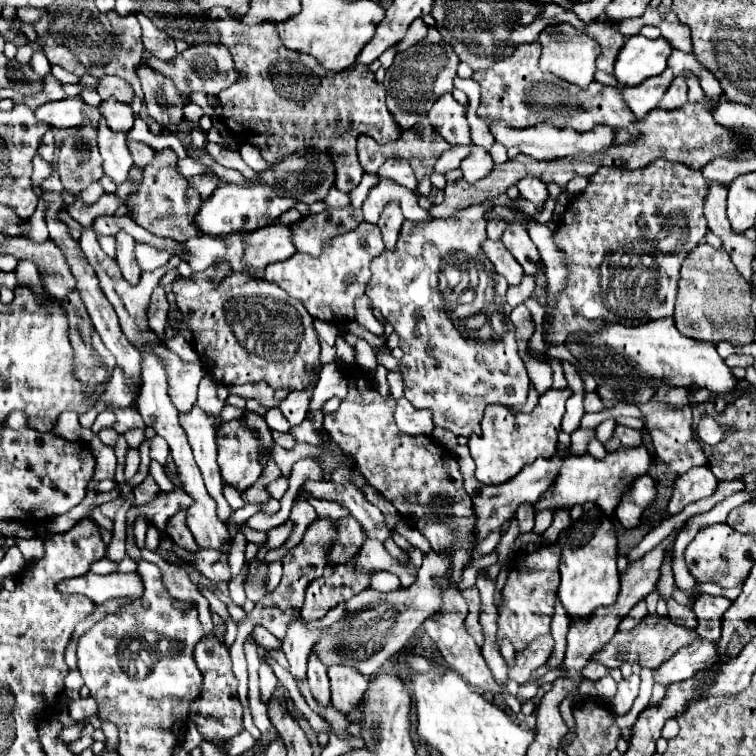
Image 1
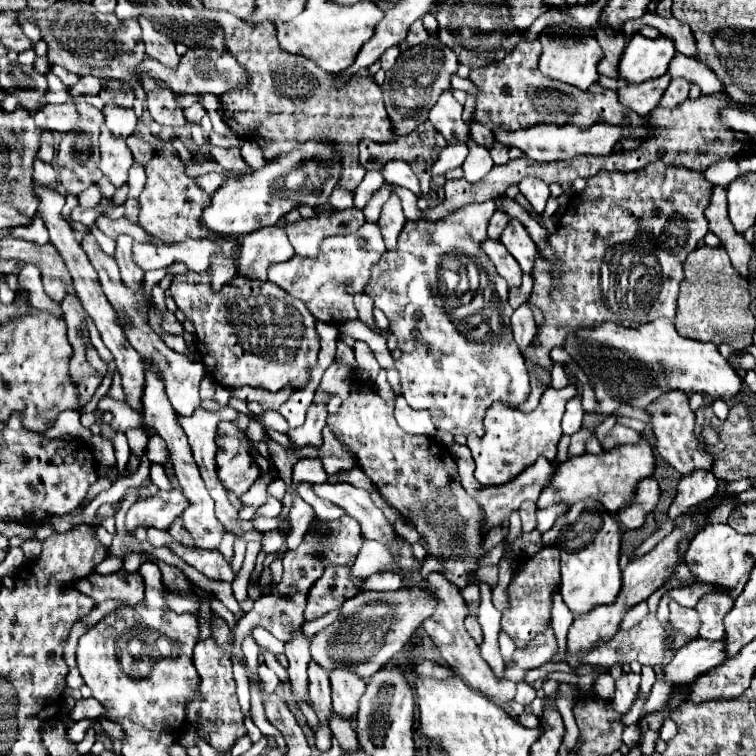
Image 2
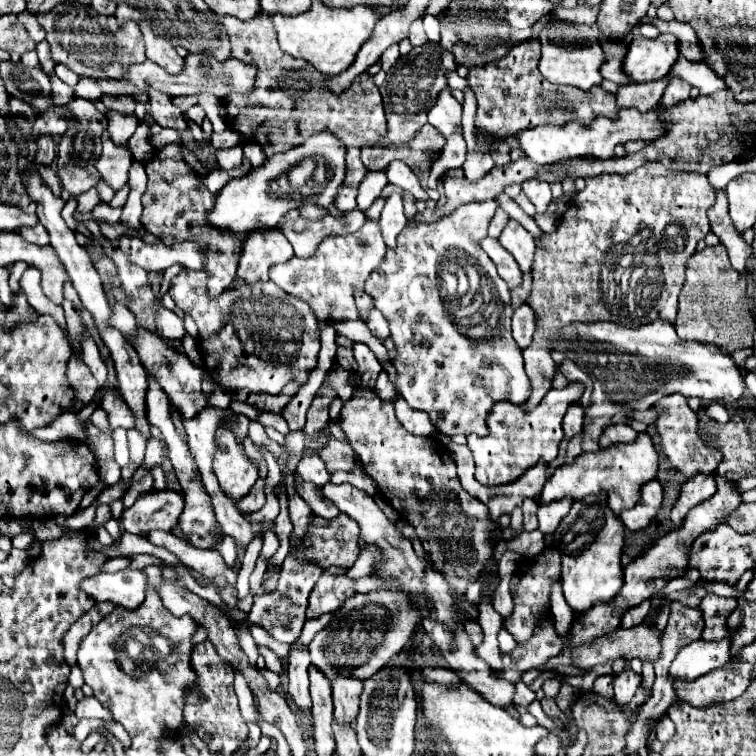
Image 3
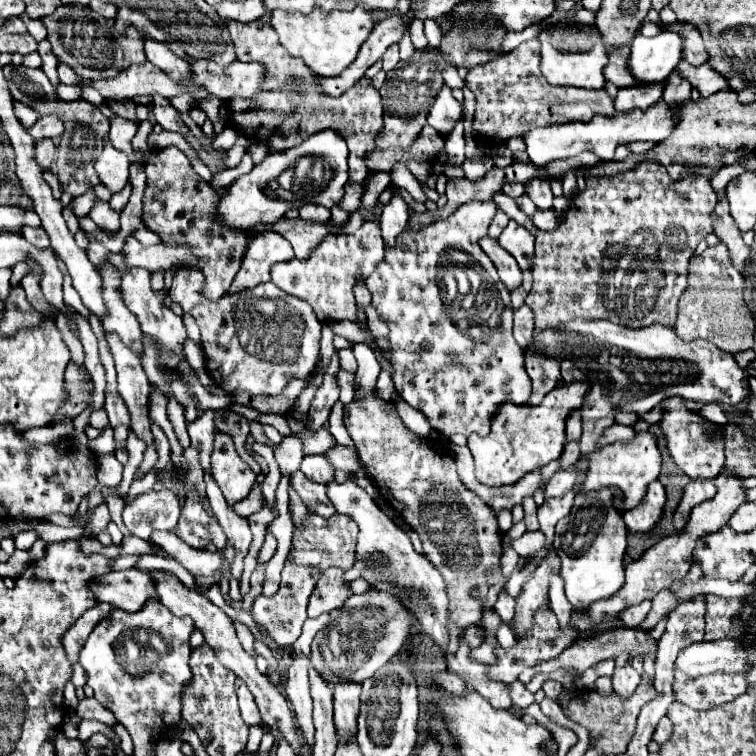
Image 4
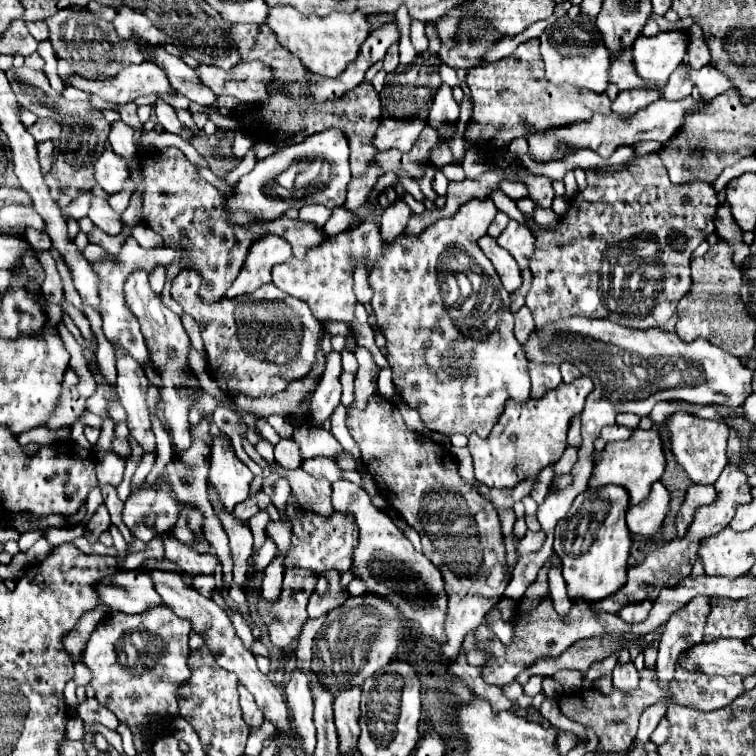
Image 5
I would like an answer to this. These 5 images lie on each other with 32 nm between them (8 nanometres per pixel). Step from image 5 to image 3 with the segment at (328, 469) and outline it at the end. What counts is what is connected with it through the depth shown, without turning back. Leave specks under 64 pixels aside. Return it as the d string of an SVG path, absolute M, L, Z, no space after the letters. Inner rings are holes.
M316 454L304 455L297 466L296 473L304 480L320 486L328 483L331 477L324 460Z

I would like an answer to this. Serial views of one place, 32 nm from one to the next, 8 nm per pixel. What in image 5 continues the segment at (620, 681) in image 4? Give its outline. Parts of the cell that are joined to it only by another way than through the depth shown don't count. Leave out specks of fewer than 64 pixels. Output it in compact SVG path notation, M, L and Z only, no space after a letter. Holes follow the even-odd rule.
M632 662L628 664L616 664L614 668L614 674L612 674L612 682L614 682L614 688L622 690L622 692L632 692L636 686L638 686L638 680L640 680L640 674L638 670L634 668Z

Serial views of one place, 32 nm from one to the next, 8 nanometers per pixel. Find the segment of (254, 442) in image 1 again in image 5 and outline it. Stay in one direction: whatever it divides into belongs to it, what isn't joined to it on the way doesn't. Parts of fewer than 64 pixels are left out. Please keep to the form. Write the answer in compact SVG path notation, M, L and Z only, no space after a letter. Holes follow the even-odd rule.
M216 436L210 454L208 480L218 488L226 510L232 510L238 502L246 500L250 494L250 484L254 474L236 456L230 438Z

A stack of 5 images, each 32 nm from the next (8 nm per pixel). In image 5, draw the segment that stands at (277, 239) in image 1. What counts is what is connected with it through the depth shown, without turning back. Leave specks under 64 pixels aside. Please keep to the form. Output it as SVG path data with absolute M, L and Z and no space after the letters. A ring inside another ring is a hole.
M264 236L262 240L256 240L256 244L252 244L252 248L248 250L244 268L240 270L234 284L228 288L226 296L234 298L242 294L250 294L262 284L268 284L272 266L286 262L290 258L292 258L292 248L284 238Z

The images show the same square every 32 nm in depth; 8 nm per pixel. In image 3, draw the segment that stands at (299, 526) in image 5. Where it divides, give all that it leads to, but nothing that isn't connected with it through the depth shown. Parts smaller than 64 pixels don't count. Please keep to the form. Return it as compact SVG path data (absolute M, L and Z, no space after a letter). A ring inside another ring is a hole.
M340 514L336 520L312 518L304 534L308 550L300 556L318 562L322 568L350 568L360 554L358 534L360 528L356 528L356 522L350 516Z

